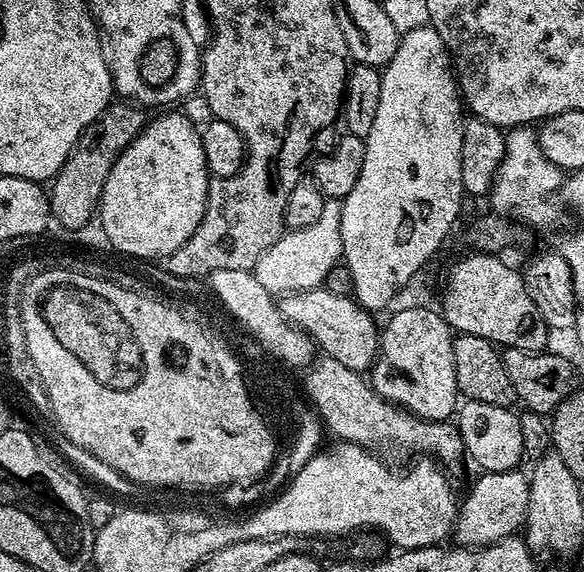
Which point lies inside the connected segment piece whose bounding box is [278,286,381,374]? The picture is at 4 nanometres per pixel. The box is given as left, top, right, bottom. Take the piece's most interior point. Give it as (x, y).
(342, 328)

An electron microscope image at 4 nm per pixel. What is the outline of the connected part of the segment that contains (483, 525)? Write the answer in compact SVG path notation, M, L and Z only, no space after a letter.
M523 471L486 472L477 475L468 497L463 497L458 508L454 540L457 545L485 548L488 544L497 544L508 536L515 536L525 527L528 518L530 490L529 477Z

